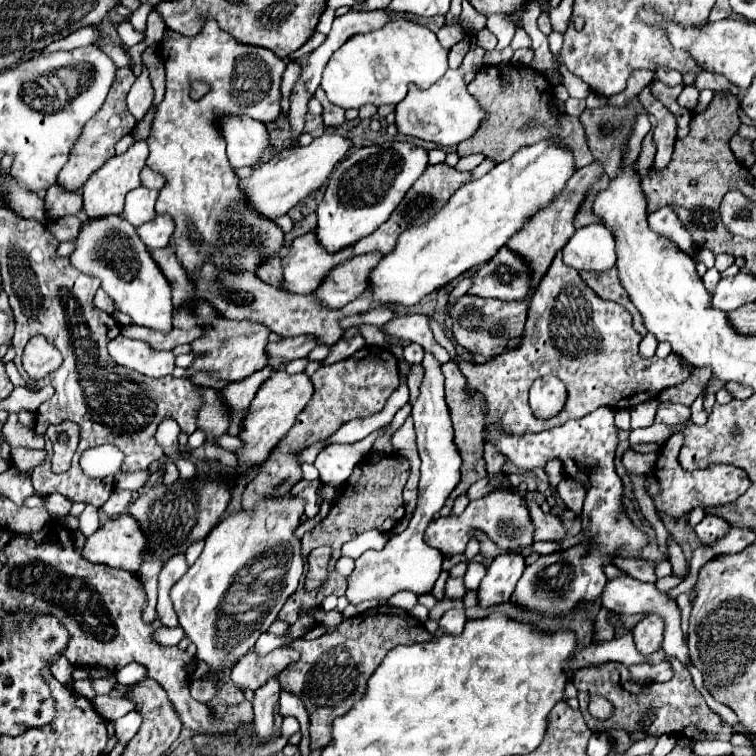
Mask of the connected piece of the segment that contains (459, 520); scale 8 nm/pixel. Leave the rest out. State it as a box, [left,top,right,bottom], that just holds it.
[425,492,533,556]

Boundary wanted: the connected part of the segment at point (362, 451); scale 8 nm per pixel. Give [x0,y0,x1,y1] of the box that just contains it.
[315,428,385,484]

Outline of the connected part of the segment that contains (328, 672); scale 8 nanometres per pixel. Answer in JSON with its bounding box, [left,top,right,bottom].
[279,606,433,750]

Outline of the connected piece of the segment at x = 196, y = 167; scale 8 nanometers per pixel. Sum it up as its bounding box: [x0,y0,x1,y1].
[147,20,285,272]

